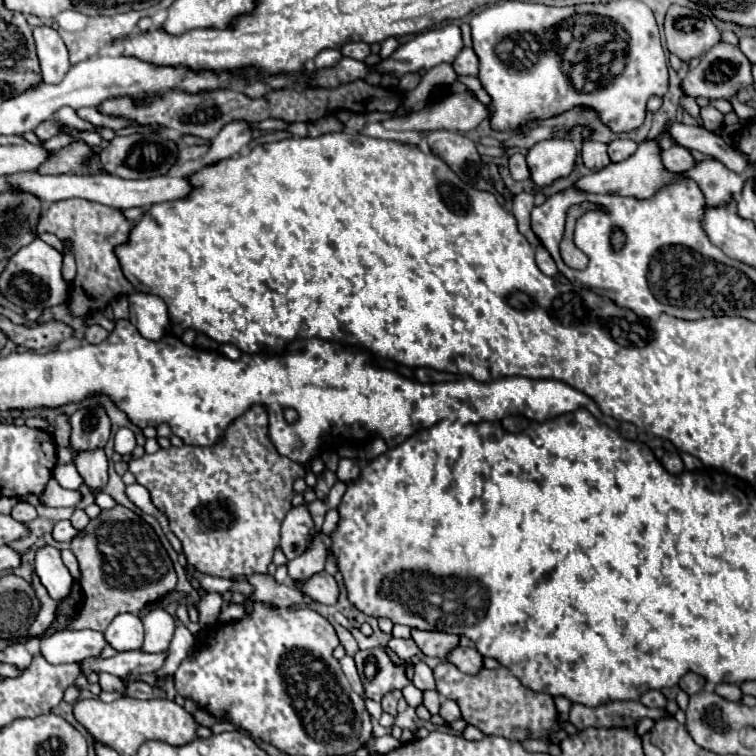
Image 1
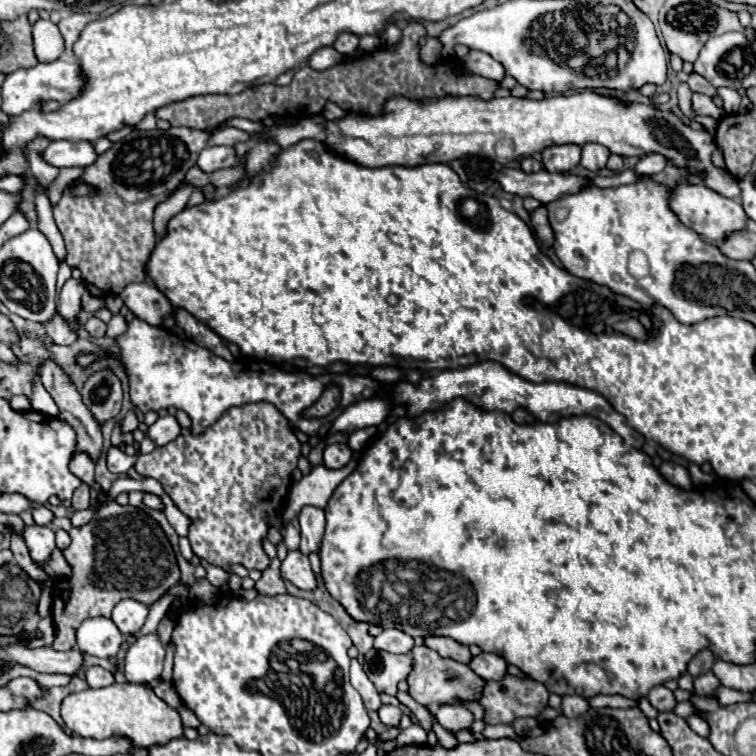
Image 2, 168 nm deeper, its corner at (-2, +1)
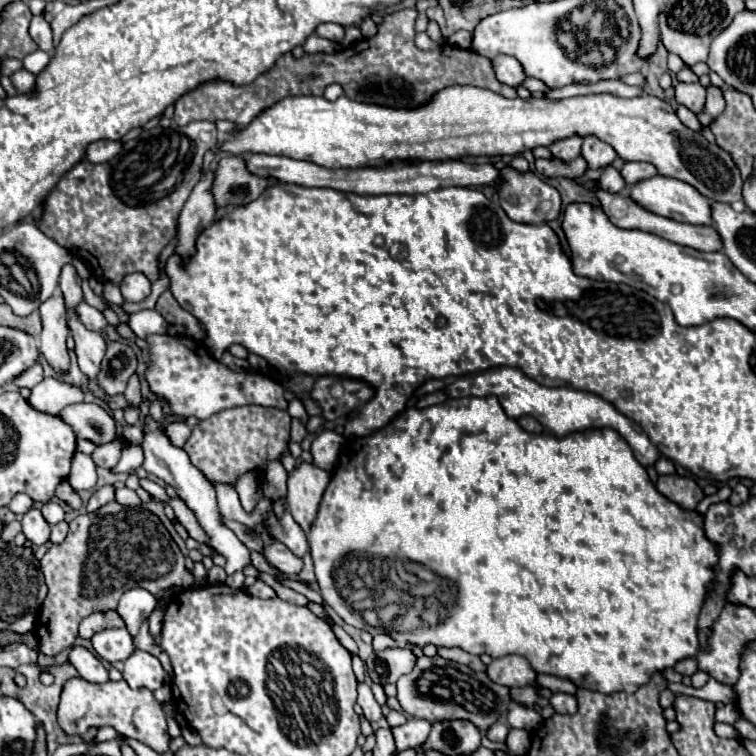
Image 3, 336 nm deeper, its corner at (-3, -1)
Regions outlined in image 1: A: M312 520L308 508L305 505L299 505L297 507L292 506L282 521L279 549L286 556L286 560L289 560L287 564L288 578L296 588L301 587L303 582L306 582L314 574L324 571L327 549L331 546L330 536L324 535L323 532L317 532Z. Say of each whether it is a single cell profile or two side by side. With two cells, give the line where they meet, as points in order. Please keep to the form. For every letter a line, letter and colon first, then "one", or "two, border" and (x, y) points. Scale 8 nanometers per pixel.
A: two, border (317, 532), (310, 542), (310, 546), (302, 554), (289, 560)

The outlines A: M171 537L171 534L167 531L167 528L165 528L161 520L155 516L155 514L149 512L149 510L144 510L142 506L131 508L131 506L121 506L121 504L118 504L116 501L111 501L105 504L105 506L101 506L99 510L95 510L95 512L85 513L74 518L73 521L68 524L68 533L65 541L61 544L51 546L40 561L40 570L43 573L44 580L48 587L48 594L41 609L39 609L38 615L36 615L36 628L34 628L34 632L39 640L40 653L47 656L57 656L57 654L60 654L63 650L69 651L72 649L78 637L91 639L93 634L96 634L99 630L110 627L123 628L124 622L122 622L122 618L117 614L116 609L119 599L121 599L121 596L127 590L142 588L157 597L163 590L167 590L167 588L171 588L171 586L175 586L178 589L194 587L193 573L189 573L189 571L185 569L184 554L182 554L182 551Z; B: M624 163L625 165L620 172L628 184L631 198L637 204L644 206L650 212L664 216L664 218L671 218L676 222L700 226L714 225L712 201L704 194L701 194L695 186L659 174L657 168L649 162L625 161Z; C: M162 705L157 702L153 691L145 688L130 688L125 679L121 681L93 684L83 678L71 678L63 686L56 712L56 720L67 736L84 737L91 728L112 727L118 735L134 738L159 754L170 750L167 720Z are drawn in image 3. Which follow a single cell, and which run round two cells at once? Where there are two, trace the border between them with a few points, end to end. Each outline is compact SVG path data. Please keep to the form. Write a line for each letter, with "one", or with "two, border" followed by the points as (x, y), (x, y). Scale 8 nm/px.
A: two, border (115, 611), (91, 613), (85, 617), (79, 623), (78, 636)
B: two, border (658, 173), (634, 183), (629, 188)
C: one

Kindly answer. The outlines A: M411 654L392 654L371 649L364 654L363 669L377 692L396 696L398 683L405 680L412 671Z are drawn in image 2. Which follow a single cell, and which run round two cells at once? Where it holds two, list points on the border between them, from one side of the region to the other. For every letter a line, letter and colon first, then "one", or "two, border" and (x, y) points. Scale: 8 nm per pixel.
A: one

